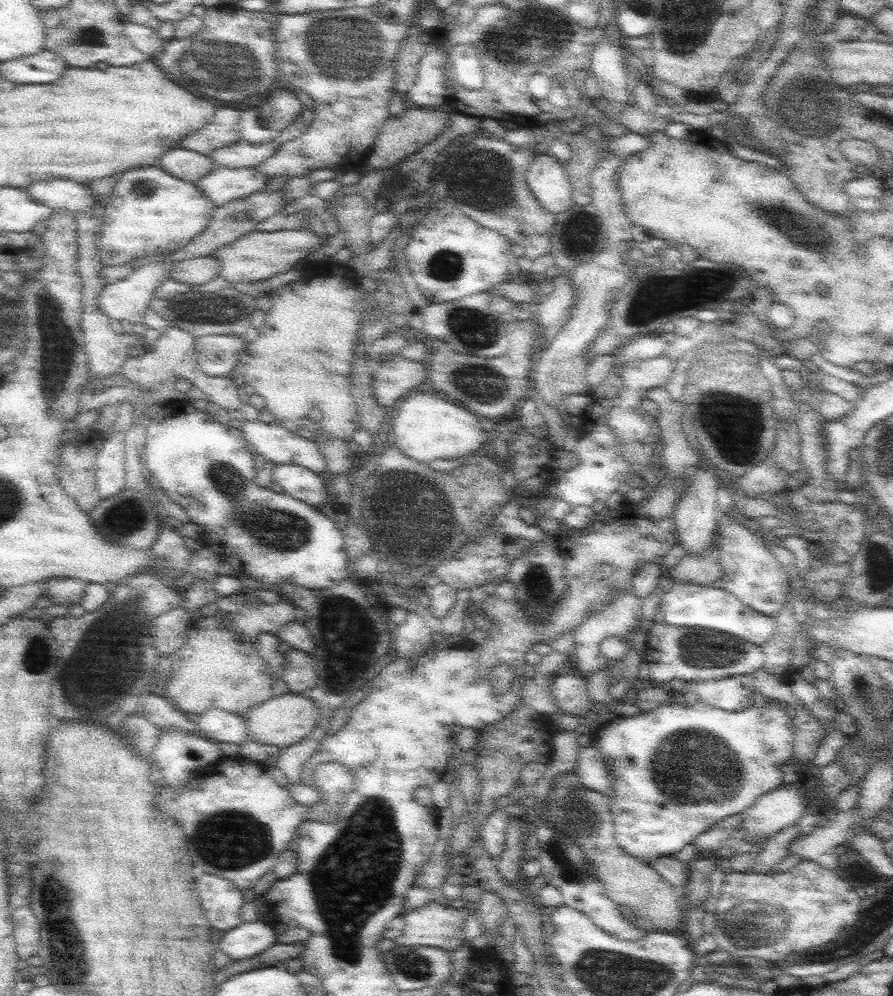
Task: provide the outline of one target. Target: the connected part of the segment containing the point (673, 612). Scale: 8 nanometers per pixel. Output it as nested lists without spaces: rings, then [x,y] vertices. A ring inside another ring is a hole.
[[[673,582],[672,589],[662,596],[660,603],[661,610],[665,614],[662,618],[663,622],[672,626],[699,626],[705,629],[716,629],[760,646],[768,642],[775,633],[777,627],[775,617],[746,606],[724,588]]]

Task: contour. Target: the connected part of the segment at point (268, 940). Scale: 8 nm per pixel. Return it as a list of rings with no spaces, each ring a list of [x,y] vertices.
[[[258,918],[255,922],[244,921],[234,930],[228,930],[224,936],[216,938],[216,943],[234,960],[242,960],[263,953],[277,940],[275,925],[269,924],[265,918]]]

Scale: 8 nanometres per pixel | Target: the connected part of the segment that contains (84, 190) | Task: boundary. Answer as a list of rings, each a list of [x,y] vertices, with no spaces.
[[[71,179],[39,181],[24,190],[41,205],[49,206],[54,210],[66,209],[74,215],[90,210],[97,202],[97,196],[88,186]]]

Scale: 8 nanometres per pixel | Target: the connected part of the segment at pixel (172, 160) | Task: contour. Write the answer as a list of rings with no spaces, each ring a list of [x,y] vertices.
[[[178,147],[167,150],[158,166],[180,180],[198,183],[218,164],[213,162],[210,155]]]

